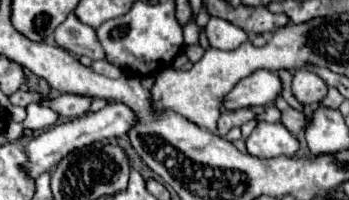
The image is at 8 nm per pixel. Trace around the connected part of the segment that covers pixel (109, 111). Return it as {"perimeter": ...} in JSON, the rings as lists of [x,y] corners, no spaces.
{"perimeter":[[[118,103],[118,105],[106,105],[98,113],[86,113],[80,119],[56,125],[50,131],[44,131],[44,133],[36,135],[26,145],[26,155],[28,155],[28,161],[30,161],[30,165],[28,165],[30,167],[30,175],[38,177],[40,171],[52,169],[64,155],[68,155],[68,151],[72,151],[76,147],[84,147],[84,145],[90,145],[90,143],[96,143],[96,141],[102,141],[102,139],[120,137],[120,135],[128,133],[128,129],[132,127],[132,123],[134,123],[132,111],[128,111],[128,107],[124,107],[124,105]]]}

